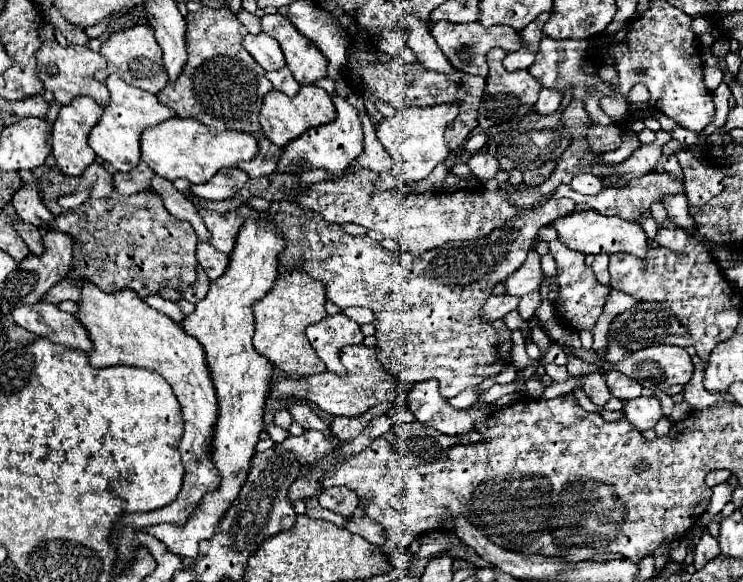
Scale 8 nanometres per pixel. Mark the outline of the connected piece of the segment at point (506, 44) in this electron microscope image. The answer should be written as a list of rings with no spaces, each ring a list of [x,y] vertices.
[[[435,22],[435,28],[431,28],[431,36],[435,38],[435,42],[441,46],[443,54],[447,56],[447,60],[451,62],[451,66],[455,70],[467,72],[467,74],[477,74],[477,76],[487,76],[487,66],[485,66],[485,54],[499,46],[501,40],[501,48],[507,52],[515,52],[523,46],[519,34],[515,30],[509,30],[507,26],[493,26],[493,28],[485,28],[479,22],[473,24],[451,24],[451,22]]]

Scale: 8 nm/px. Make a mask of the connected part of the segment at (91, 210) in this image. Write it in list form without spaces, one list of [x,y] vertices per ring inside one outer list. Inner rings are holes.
[[[97,162],[89,166],[81,176],[65,176],[59,170],[41,166],[33,174],[45,186],[45,206],[53,212],[55,222],[49,230],[61,230],[77,240],[77,268],[69,268],[67,276],[53,286],[45,302],[59,304],[63,300],[79,300],[81,280],[89,280],[103,292],[117,292],[123,288],[135,290],[141,298],[157,294],[161,288],[185,288],[195,282],[197,260],[195,246],[197,236],[189,222],[171,216],[161,198],[147,190],[133,196],[121,196],[111,186],[111,174]],[[77,190],[91,190],[91,200],[81,204],[79,210],[63,210],[57,204],[59,196],[73,194]]]

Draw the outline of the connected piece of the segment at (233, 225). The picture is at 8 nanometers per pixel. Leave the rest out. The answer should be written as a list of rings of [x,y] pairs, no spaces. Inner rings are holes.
[[[241,206],[239,210],[233,210],[233,212],[227,212],[227,214],[209,214],[209,210],[199,210],[207,230],[211,232],[211,244],[225,252],[225,254],[231,254],[233,246],[235,246],[235,238],[237,238],[237,230],[241,228],[241,224],[237,224],[237,216],[241,220],[245,218],[259,218],[257,212],[251,208],[251,206]]]

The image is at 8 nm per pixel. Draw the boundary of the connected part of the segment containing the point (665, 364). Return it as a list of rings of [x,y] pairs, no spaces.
[[[651,346],[651,348],[645,348],[645,350],[637,350],[633,352],[631,356],[615,362],[615,364],[609,364],[601,358],[601,370],[607,372],[607,370],[619,370],[623,372],[625,376],[637,380],[643,388],[661,388],[661,390],[667,390],[669,386],[673,384],[687,384],[689,378],[693,376],[693,360],[691,356],[687,354],[685,348],[679,348],[679,346]]]

